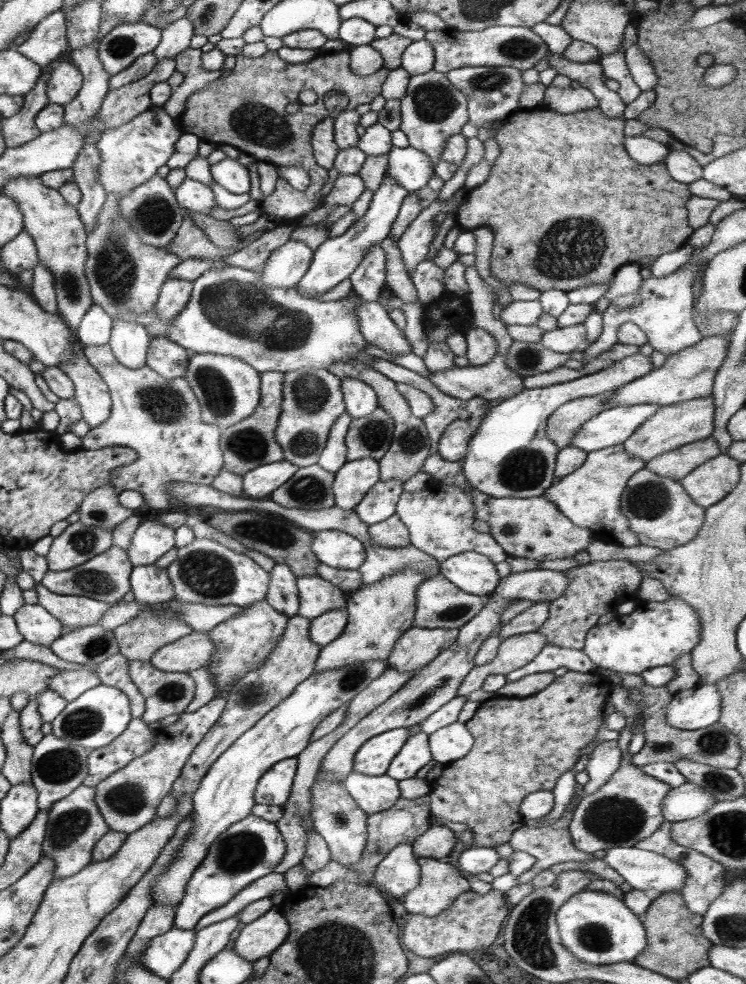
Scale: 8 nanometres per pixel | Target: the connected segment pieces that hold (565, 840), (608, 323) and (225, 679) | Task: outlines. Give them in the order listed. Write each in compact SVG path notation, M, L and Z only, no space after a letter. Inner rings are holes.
M568 806L562 817L558 819L553 825L544 827L528 827L525 823L520 828L517 828L512 833L508 844L513 847L515 851L522 851L530 853L537 857L538 861L528 872L524 872L520 877L517 878L518 884L524 884L525 882L530 882L534 879L536 874L540 874L544 869L550 869L552 865L569 862L569 861L589 861L594 860L592 853L582 852L580 849L574 846L571 839L571 834L569 833L569 824L571 821L571 816L573 812Z
M698 259L696 263L688 267L680 268L663 278L648 278L644 280L642 288L636 294L626 294L618 296L609 302L608 308L603 313L603 330L594 343L584 351L584 364L595 359L595 356L612 348L617 343L617 330L626 322L636 324L646 333L648 343L658 352L666 356L673 355L675 352L688 348L702 340L703 334L697 328L694 317L694 294L692 287L694 279L700 273L704 278L704 270L708 268L712 259Z
M264 599L243 608L236 616L209 631L209 637L215 644L215 651L207 668L215 676L216 694L223 695L224 690L231 688L236 681L246 676L246 673L253 672L264 664L267 656L270 656L282 638L288 619L289 617L274 610Z

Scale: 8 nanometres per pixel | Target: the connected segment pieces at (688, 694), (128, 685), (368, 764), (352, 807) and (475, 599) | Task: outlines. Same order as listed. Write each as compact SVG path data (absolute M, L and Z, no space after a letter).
M700 683L673 694L665 710L665 721L681 730L701 730L719 722L721 704L717 686Z
M119 652L97 664L95 672L102 684L118 688L129 698L132 718L138 718L145 711L145 698L129 675L129 660Z
M408 728L391 729L371 737L356 752L353 770L366 776L384 775L408 738Z
M322 768L318 770L318 776L316 776L316 781L310 788L310 796L312 796L312 801L310 801L310 813L309 817L312 820L312 826L314 830L324 838L329 846L331 852L331 860L341 863L343 866L350 867L350 865L356 865L358 860L361 860L362 853L365 849L365 844L367 841L367 813L358 807L356 801L352 799L350 794L346 793L346 788L340 781L324 781L320 779L320 772Z
M438 572L428 576L416 589L416 612L413 626L418 628L460 628L472 620L484 608L484 605L482 597L460 590Z

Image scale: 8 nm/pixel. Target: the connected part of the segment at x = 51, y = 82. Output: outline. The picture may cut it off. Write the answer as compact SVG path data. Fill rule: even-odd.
M61 60L47 77L47 97L53 103L68 104L81 89L82 73L70 60Z

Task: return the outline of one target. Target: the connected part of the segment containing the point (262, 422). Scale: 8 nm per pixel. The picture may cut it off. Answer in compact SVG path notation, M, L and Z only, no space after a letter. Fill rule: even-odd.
M261 372L260 376L260 403L249 417L223 430L219 440L224 461L222 469L240 476L259 466L283 459L282 447L275 441L275 428L281 413L282 398L284 398L282 397L283 373Z

